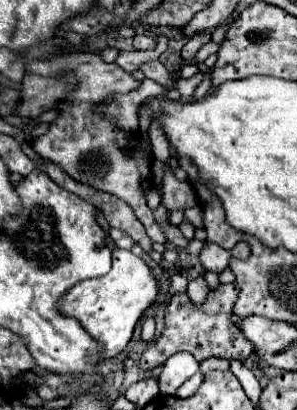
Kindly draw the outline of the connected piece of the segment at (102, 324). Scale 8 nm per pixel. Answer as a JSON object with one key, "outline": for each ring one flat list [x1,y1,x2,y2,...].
{"outline":[[115,249,111,271,103,277,73,285,69,291,63,293,63,297,57,303,57,309,59,313,77,319,81,327,97,343,103,345,103,359,111,359,119,355,125,349,125,345,131,341,139,317,145,313,149,305,155,303,157,293,159,293,157,281,151,269,145,265,145,261,141,261,131,251]]}

